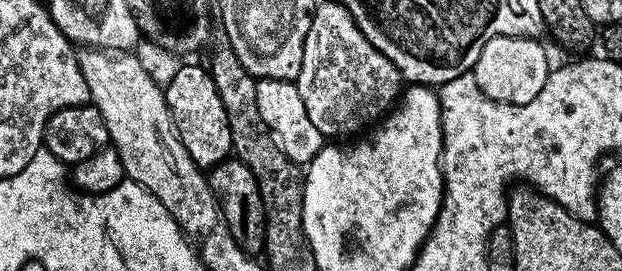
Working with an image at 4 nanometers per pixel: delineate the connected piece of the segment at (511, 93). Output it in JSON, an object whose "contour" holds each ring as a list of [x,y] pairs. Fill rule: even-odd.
{"contour":[[[497,34],[495,38],[488,40],[488,44],[482,46],[472,71],[475,84],[492,100],[504,104],[519,106],[528,104],[528,100],[536,100],[552,69],[550,58],[540,43],[538,38],[517,38]]]}

